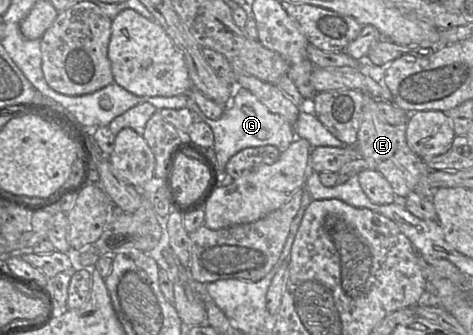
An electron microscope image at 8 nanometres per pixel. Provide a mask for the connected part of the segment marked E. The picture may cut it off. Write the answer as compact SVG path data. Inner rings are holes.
M365 95L356 148L359 156L367 161L369 170L379 172L389 182L397 198L417 194L432 199L437 190L431 189L428 184L428 175L432 170L409 148L406 141L406 124L390 125L381 120L377 112L377 101L370 95Z

